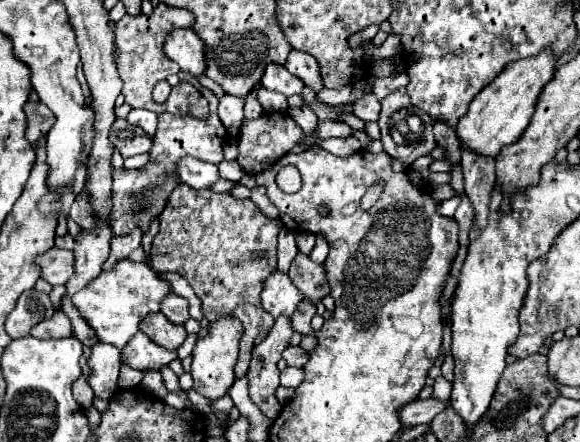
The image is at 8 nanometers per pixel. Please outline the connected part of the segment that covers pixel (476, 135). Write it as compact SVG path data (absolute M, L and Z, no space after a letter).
M547 48L545 52L539 52L537 56L507 64L501 76L497 76L493 84L487 84L469 104L467 114L457 124L459 138L473 152L493 156L493 158L499 154L499 150L505 144L517 142L521 132L529 126L529 120L533 118L533 112L535 112L537 98L541 90L545 88L545 84L553 78L557 62L559 62L559 56L551 48Z

